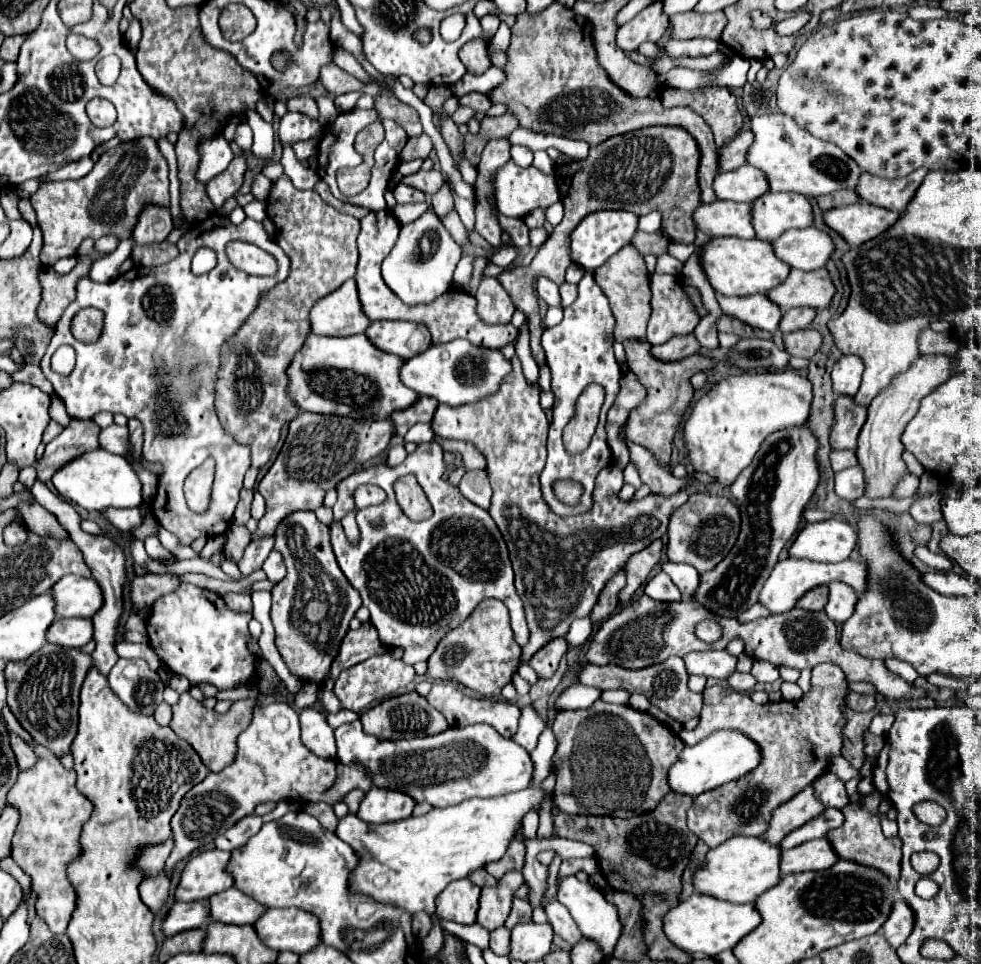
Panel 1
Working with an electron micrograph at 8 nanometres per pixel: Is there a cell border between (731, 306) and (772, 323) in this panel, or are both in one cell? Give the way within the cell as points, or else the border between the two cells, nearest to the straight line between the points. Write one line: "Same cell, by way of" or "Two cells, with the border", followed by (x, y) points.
Same cell, by way of (768, 323)

